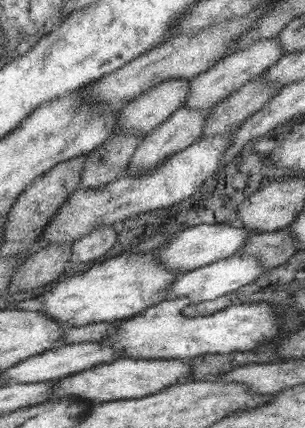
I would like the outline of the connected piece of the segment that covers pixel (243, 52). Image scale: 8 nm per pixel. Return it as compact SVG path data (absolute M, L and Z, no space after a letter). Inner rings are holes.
M277 36L255 41L246 49L239 49L220 58L210 69L191 79L192 95L190 95L190 99L184 106L199 109L203 113L209 111L215 104L228 98L231 94L240 90L243 85L246 85L246 83L264 73L269 67L272 67L281 55L284 55L284 53L281 51L279 36Z

